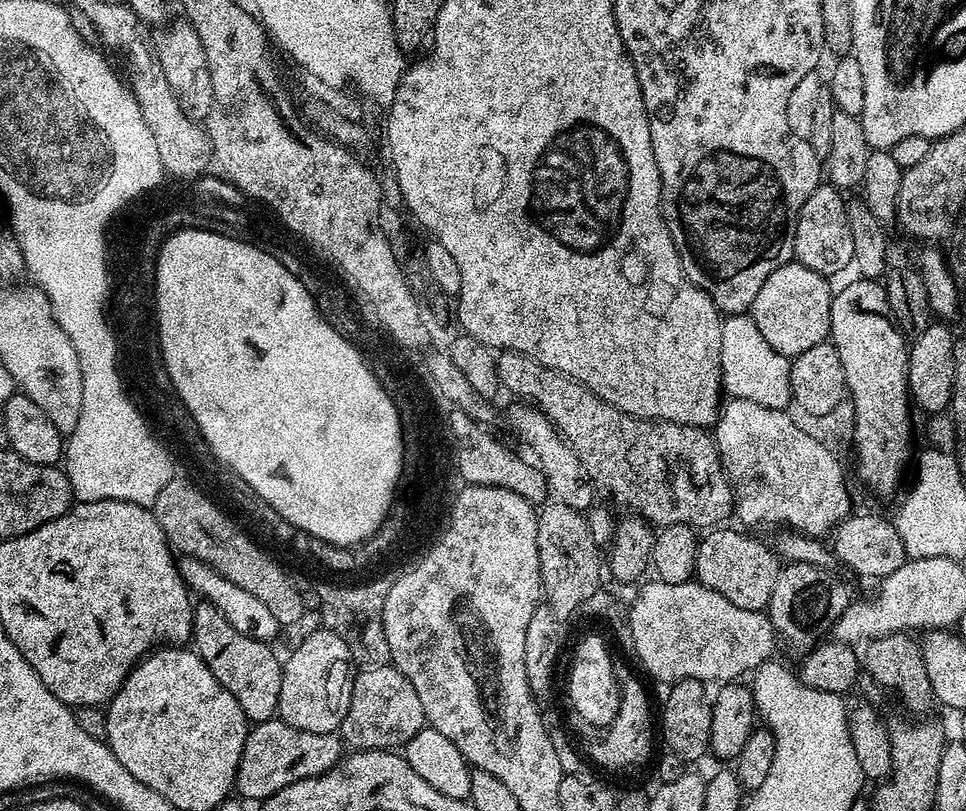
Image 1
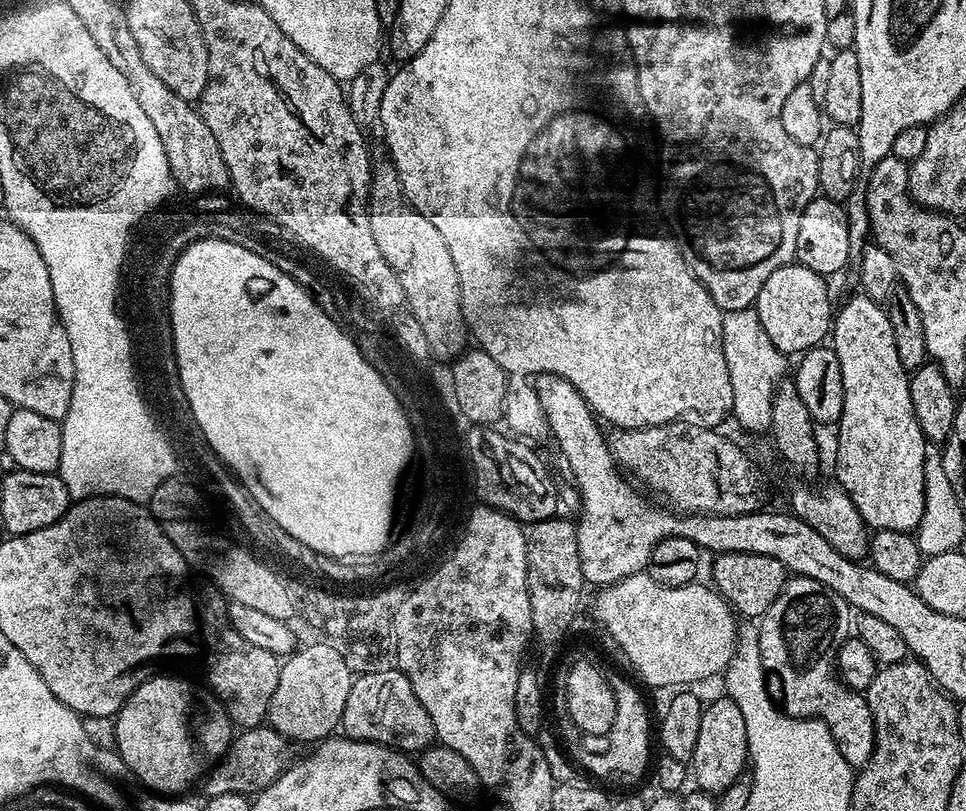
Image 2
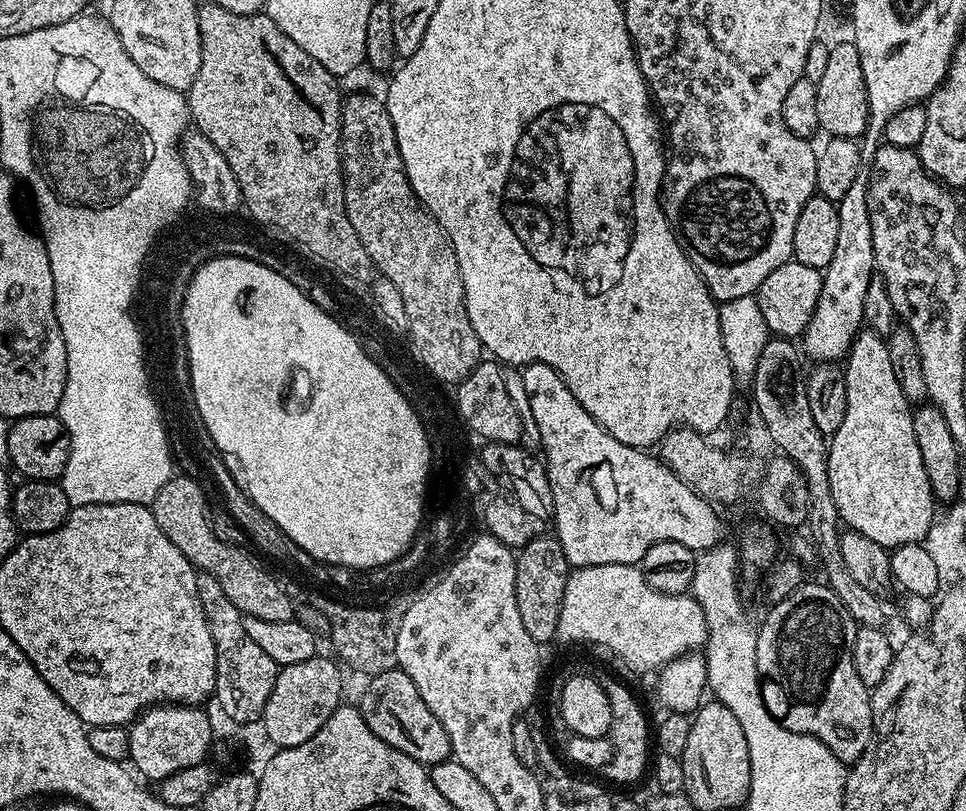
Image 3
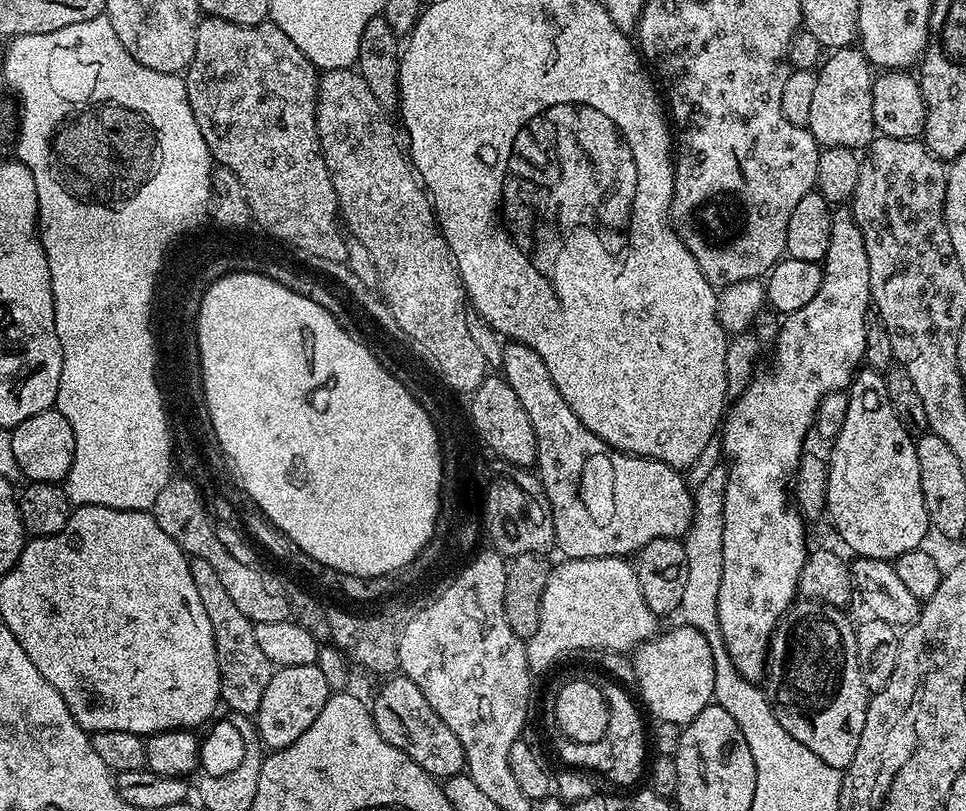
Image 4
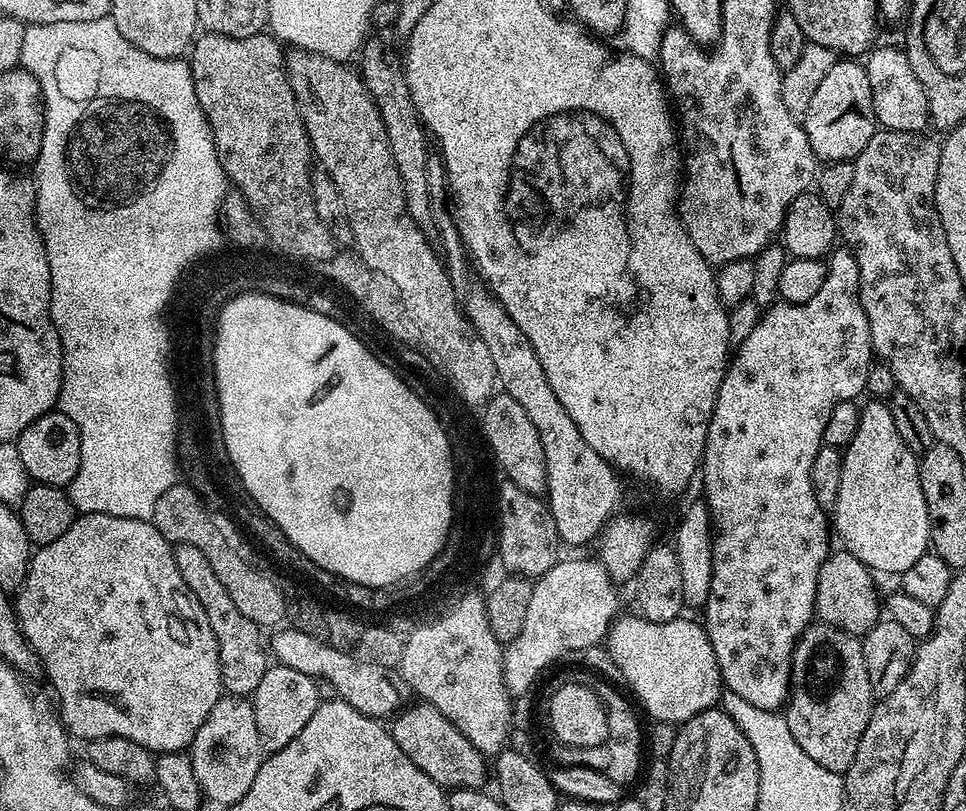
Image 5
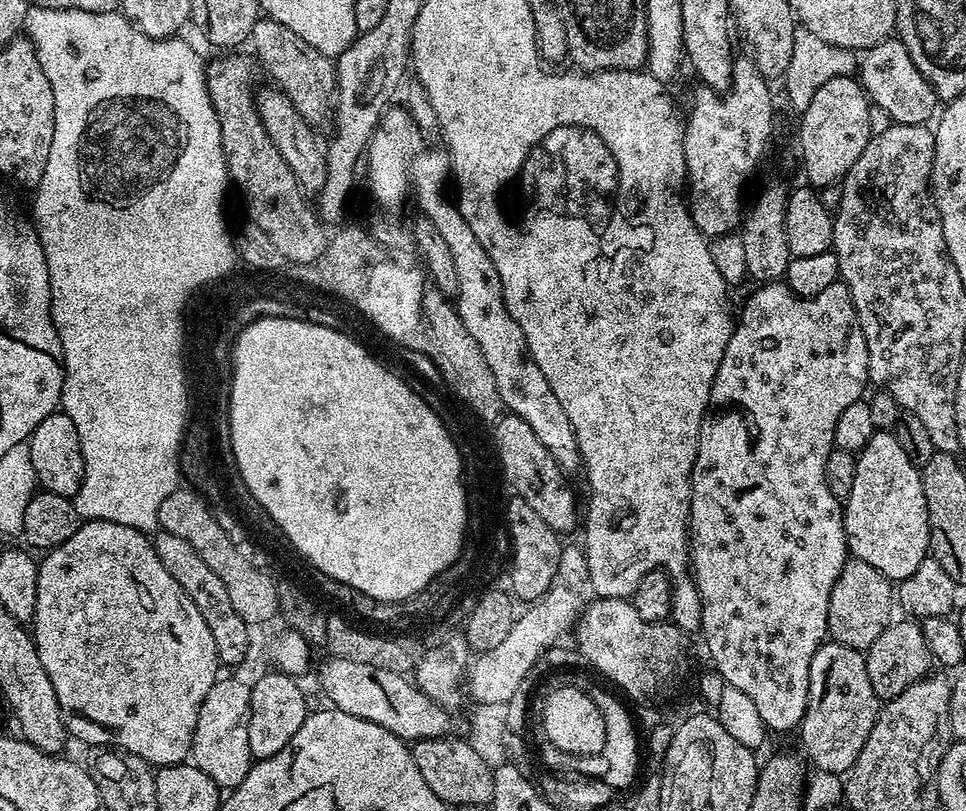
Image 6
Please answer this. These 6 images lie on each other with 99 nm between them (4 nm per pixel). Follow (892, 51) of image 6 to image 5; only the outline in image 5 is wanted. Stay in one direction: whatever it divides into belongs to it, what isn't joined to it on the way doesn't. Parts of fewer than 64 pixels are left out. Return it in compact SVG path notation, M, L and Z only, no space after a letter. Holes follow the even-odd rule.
M900 46L880 47L873 47L866 56L877 125L889 132L924 132L930 124L926 90L922 90L922 82L918 82L918 74L910 66L908 53Z

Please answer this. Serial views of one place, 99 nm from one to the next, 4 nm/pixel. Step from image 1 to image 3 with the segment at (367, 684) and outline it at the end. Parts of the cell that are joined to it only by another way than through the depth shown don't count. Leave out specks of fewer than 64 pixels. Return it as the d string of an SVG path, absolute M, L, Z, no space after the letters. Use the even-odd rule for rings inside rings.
M399 667L392 668L389 672L380 673L371 677L364 688L364 697L358 701L358 707L366 726L386 742L394 750L402 750L418 763L431 766L449 759L452 755L450 738L446 734L446 726L434 718L430 706L422 702L422 694L418 694L418 686L401 672Z

